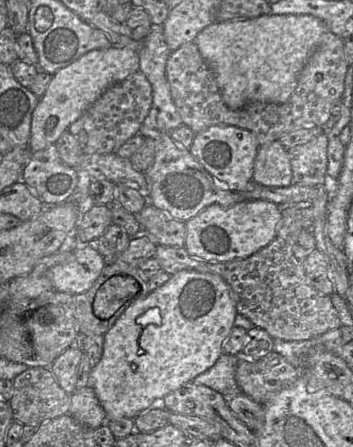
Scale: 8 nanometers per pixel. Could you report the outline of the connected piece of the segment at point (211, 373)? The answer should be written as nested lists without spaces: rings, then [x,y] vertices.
[[[222,353],[216,363],[195,377],[193,382],[213,389],[222,394],[225,399],[235,396],[241,392],[235,380],[235,372],[240,356],[242,356],[242,353],[235,356]]]

